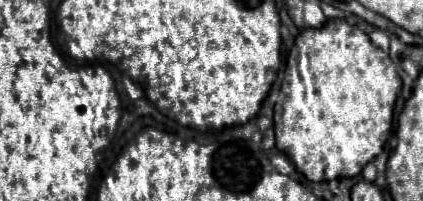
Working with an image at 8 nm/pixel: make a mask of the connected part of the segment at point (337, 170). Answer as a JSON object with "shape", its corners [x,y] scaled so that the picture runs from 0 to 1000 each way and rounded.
{"shape":[[[785,95],[775,100],[764,139],[721,139],[697,189],[697,219],[688,239],[688,269],[678,299],[678,368],[674,368],[674,398],[669,398],[669,428],[664,428],[664,458],[655,478],[655,517],[650,517],[645,597],[650,597],[652,736],[716,856],[716,876],[730,905],[754,910],[766,896],[792,896],[792,886],[839,886],[868,806],[877,806],[887,776],[896,776],[905,756],[910,697],[917,692],[927,642],[929,537],[946,448],[948,388],[943,388],[939,338],[924,308],[924,289],[901,239],[882,229],[872,179],[844,129],[825,129],[816,100]]]}

